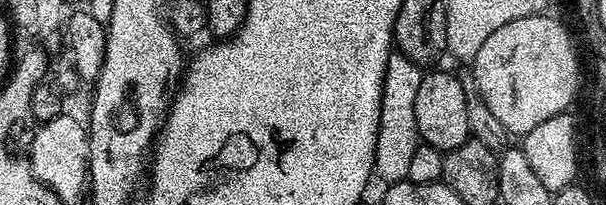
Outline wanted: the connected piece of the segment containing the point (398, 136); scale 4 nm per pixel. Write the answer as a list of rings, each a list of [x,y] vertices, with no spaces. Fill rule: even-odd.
[[[397,52],[391,53],[386,65],[380,104],[380,124],[374,153],[374,174],[382,177],[386,184],[408,179],[408,167],[412,155],[420,144],[416,124],[416,92],[422,83],[423,71],[414,62]]]

